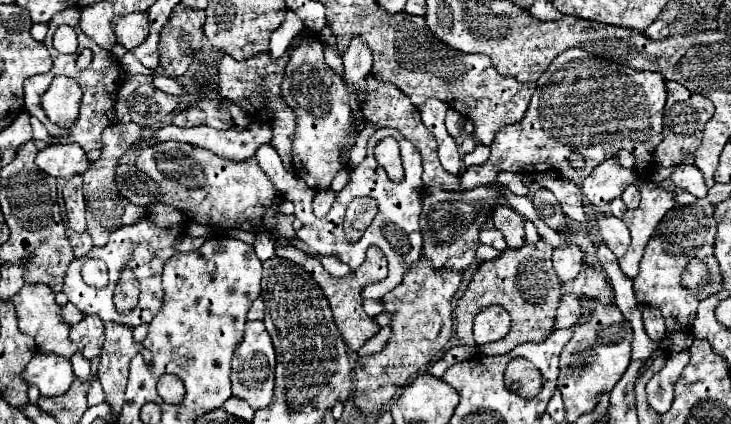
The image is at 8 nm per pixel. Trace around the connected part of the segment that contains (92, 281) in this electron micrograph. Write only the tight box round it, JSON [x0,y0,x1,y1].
[81,259,108,289]

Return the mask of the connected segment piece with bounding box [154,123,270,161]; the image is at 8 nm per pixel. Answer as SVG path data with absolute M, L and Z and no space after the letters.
M252 123L248 129L230 127L226 131L218 131L208 125L196 125L190 129L164 125L154 131L154 137L158 141L182 141L190 145L200 145L220 157L244 161L252 157L262 143L270 143L270 127L262 123Z

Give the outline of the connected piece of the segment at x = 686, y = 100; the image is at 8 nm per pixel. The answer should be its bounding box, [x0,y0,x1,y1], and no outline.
[654,81,714,167]

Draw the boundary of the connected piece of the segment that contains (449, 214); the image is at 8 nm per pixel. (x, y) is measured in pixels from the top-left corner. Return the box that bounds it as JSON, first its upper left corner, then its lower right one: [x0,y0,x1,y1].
[420,185,498,271]

